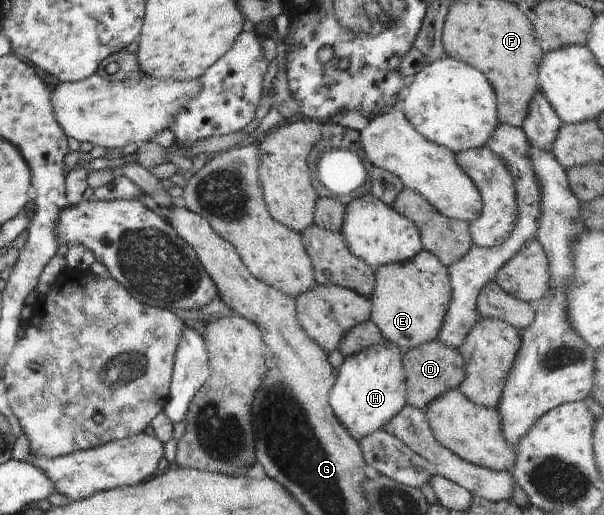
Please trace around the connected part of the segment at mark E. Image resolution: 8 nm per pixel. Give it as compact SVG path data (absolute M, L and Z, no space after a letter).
M421 249L412 260L385 264L375 271L375 290L370 298L371 319L386 340L397 345L402 355L425 342L435 341L451 302L448 268L437 256Z

